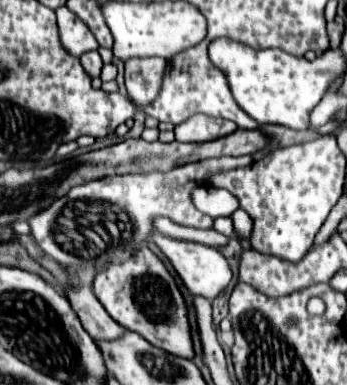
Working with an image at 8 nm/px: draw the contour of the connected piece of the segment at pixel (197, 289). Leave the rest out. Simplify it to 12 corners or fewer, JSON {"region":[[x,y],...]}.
{"region":[[151,233],[183,285],[205,299],[231,281],[213,247]]}

